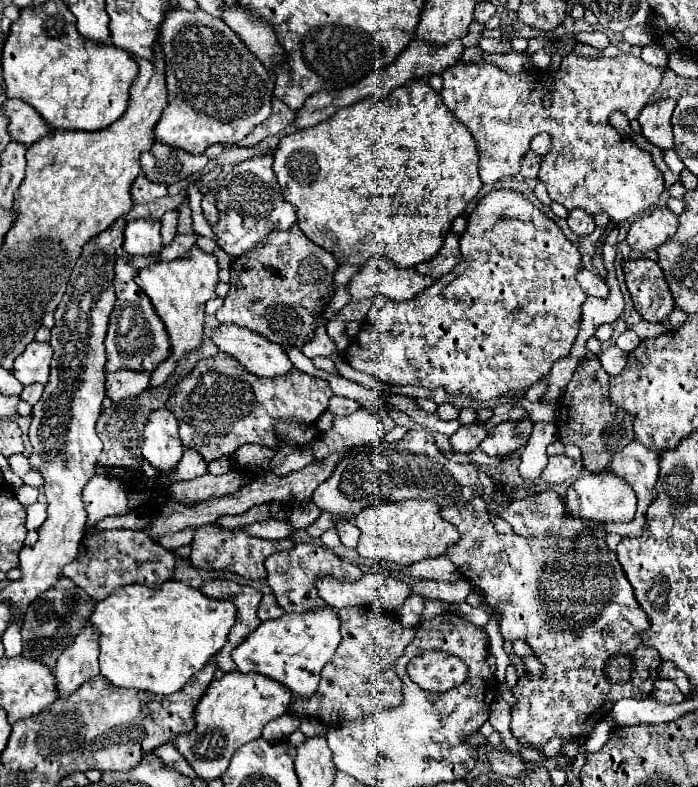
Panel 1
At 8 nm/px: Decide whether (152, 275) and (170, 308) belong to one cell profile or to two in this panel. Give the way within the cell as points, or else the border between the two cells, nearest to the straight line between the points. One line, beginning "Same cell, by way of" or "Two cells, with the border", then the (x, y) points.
Same cell, by way of (162, 293)

